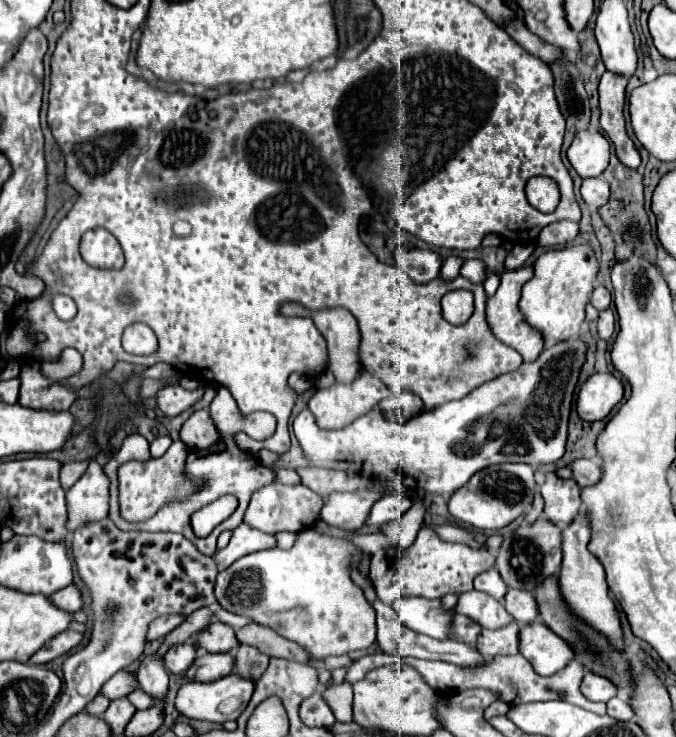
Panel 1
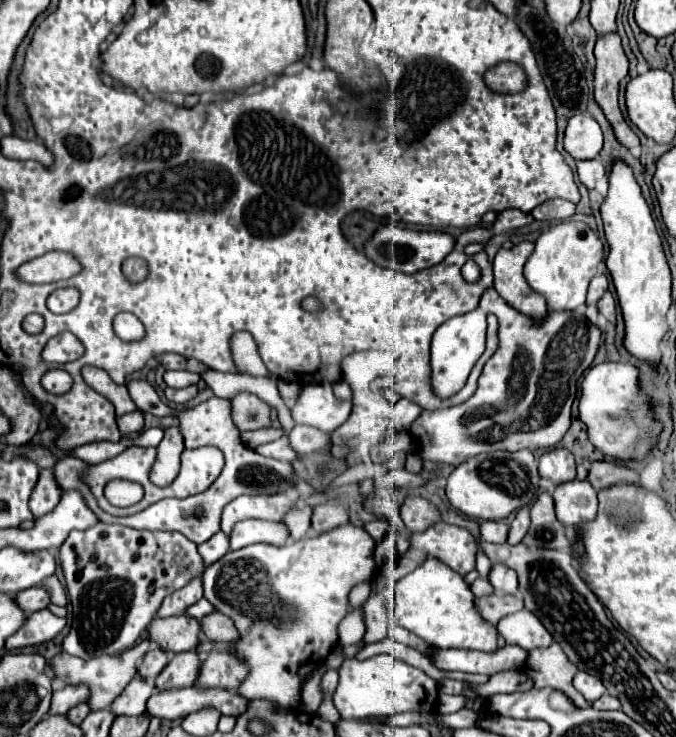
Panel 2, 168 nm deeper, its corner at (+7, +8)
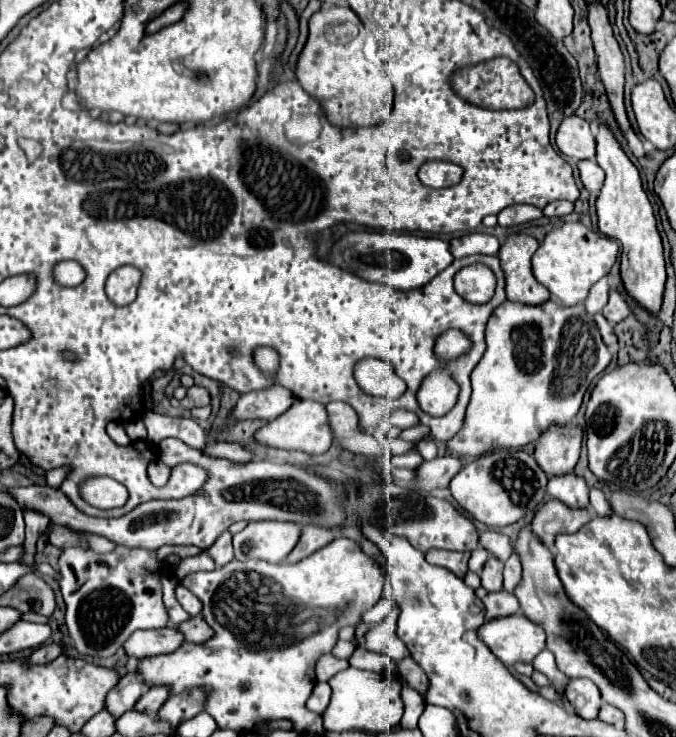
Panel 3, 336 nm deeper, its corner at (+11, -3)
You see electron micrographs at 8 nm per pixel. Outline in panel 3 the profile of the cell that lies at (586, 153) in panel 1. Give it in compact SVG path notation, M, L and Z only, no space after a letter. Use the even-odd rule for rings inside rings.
M569 116L569 120L561 122L555 142L557 148L569 158L587 160L595 156L595 136L589 122L579 116Z

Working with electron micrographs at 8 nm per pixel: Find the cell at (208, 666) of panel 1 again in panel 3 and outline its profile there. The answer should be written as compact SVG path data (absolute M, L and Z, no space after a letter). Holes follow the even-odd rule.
M161 686L161 688L147 688L141 694L141 698L137 700L135 710L137 712L145 712L145 714L155 714L167 698L169 698L169 688L165 688L165 686Z

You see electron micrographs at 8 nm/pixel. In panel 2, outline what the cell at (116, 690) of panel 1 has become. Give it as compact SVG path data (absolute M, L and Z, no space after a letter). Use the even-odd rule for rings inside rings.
M69 685L69 687L63 687L59 691L53 693L53 699L51 699L51 713L59 713L59 715L65 715L71 707L75 707L77 703L81 701L87 701L91 695L89 687L87 685Z

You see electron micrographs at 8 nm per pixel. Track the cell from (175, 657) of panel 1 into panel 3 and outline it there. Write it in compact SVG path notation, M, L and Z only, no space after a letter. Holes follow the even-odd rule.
M127 672L119 680L119 684L113 688L113 692L109 692L105 696L105 710L115 718L125 714L127 710L131 710L135 706L135 702L143 694L143 688L145 688L145 684L137 678L137 674Z

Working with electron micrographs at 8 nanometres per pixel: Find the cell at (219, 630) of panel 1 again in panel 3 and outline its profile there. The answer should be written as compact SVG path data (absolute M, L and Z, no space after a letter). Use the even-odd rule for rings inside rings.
M161 628L161 630L137 630L129 636L123 644L123 650L131 660L141 660L147 656L175 652L181 646L183 636L175 628Z

